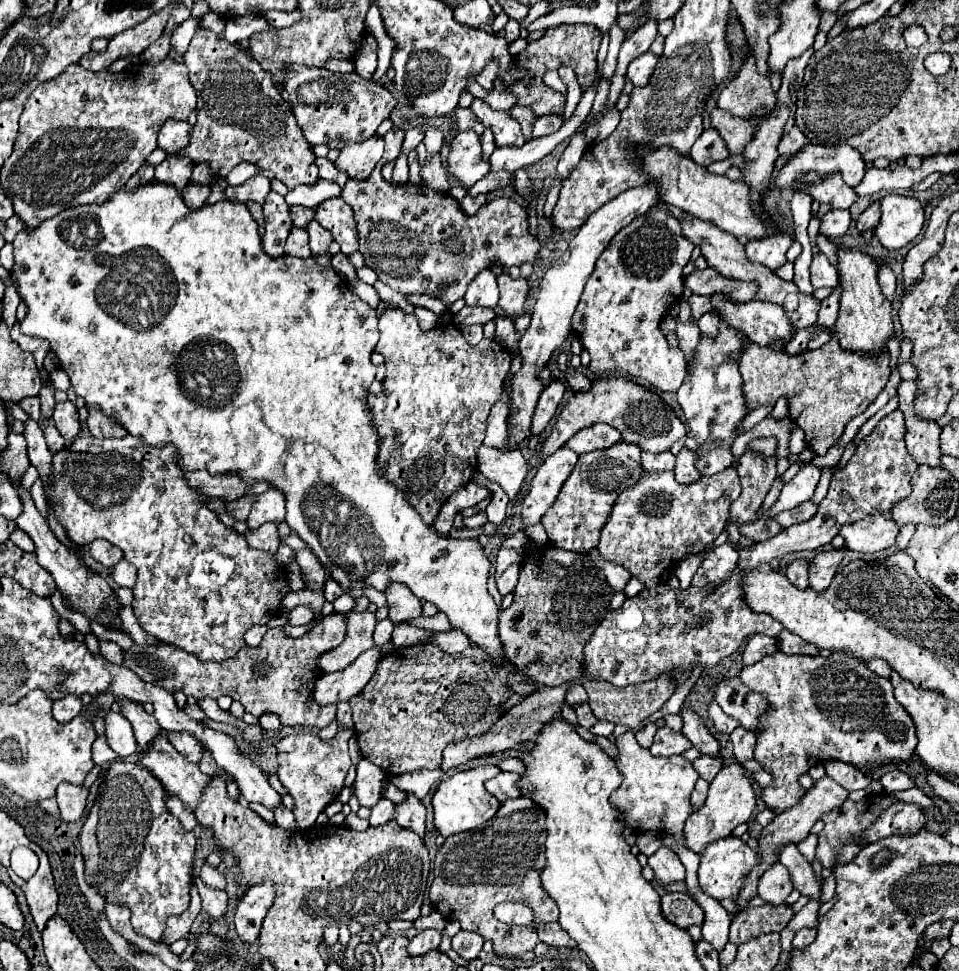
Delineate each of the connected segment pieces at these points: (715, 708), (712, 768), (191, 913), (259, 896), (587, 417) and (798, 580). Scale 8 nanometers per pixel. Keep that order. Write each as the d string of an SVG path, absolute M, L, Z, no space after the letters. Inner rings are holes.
M715 701L709 703L709 717L711 717L715 729L721 731L721 733L733 733L739 727L739 721L733 719L733 717L729 717L729 715L725 715Z
M703 755L703 757L699 757L697 761L693 761L693 765L695 765L695 769L699 771L699 775L707 781L707 783L711 783L713 779L715 779L715 775L721 771L721 767L723 767L723 759L721 757L709 757L709 755Z
M192 884L190 887L190 905L188 909L180 915L171 916L167 920L161 941L171 945L175 941L187 936L190 933L195 918L201 910L201 898L199 897L197 888Z
M271 881L253 885L245 893L245 897L237 905L237 913L235 913L235 927L243 941L247 941L247 943L257 941L261 923L263 923L269 907L273 905L273 899L275 899L275 885Z
M601 377L591 383L589 391L575 393L567 399L565 407L557 417L557 423L553 425L551 435L545 439L541 447L541 459L547 459L557 449L561 449L577 431L581 431L583 427L591 427L595 423L611 425L623 435L625 443L633 443L647 453L669 451L671 445L687 433L685 425L677 419L673 409L669 409L657 393L623 377Z
M797 559L787 567L787 579L799 587L799 589L807 589L809 587L809 579L807 579L807 561L805 559Z

